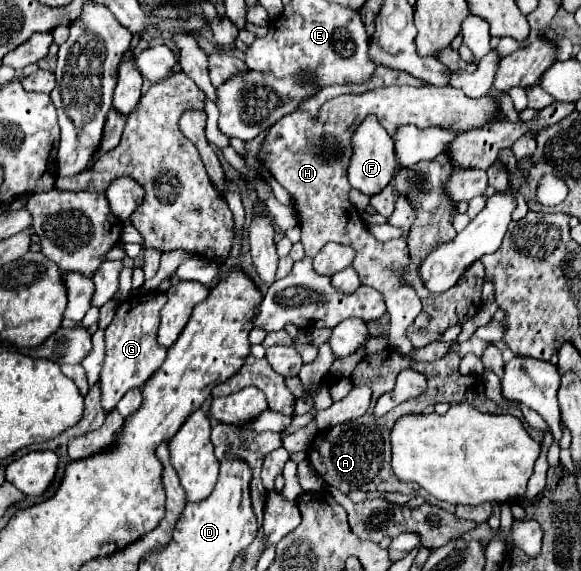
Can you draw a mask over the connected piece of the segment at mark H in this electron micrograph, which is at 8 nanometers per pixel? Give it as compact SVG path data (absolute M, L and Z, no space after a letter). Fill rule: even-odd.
M382 86L368 90L364 94L342 94L328 100L318 118L310 118L304 112L292 112L280 118L266 136L262 148L262 160L266 162L268 172L294 196L296 212L302 228L302 246L306 256L314 258L326 242L342 242L350 244L356 250L356 258L352 262L354 270L360 276L360 282L366 286L376 288L388 306L390 314L390 348L408 354L412 350L410 340L406 338L406 328L414 322L414 318L422 312L420 298L416 290L402 282L402 276L410 264L408 248L402 238L392 242L378 242L358 216L356 208L348 200L350 184L346 178L348 170L348 156L352 154L350 136L352 128L360 124L366 116L376 116L378 122L392 134L396 126L414 124L420 128L448 128L456 136L478 130L488 122L496 120L498 104L492 96L484 94L482 98L468 98L460 88L454 86ZM330 142L336 142L336 150L330 148ZM318 148L318 150L316 150Z

